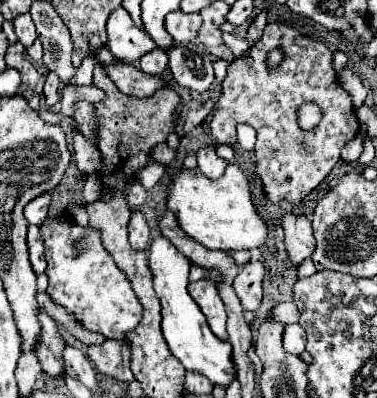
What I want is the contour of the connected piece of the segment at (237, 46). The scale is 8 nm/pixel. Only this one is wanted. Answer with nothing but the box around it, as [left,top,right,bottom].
[222,32,249,58]

